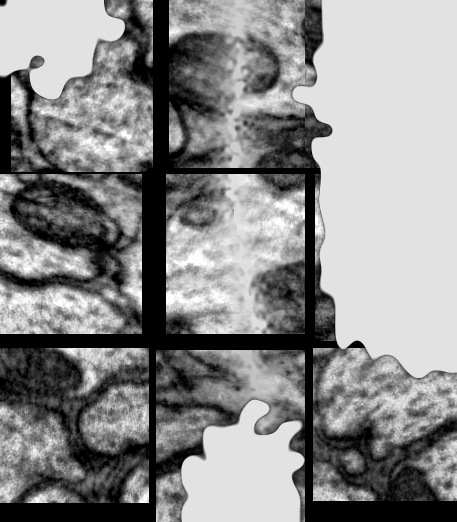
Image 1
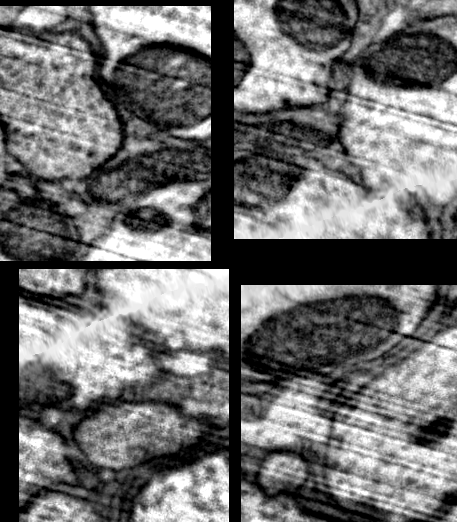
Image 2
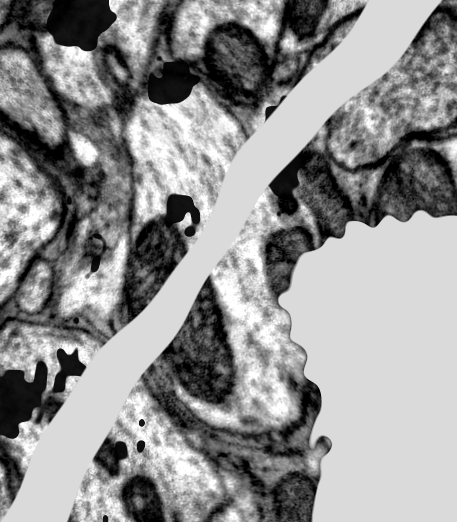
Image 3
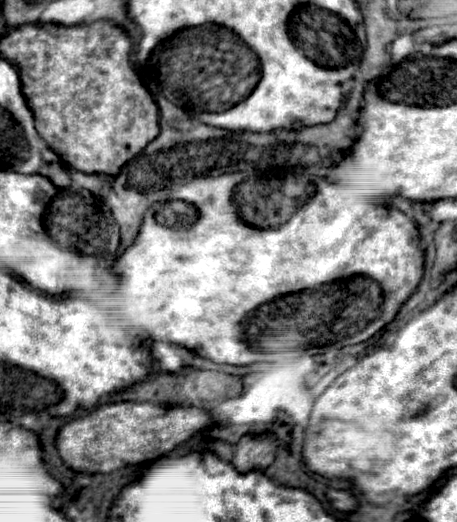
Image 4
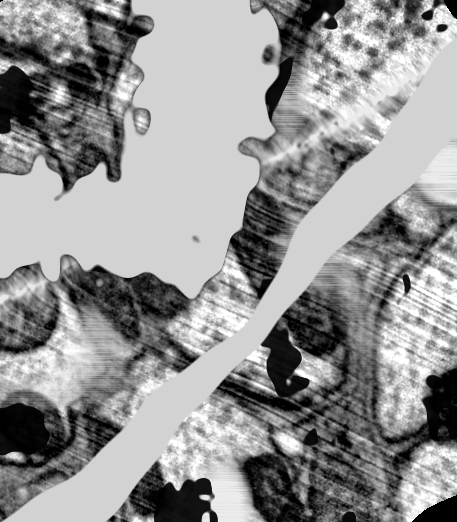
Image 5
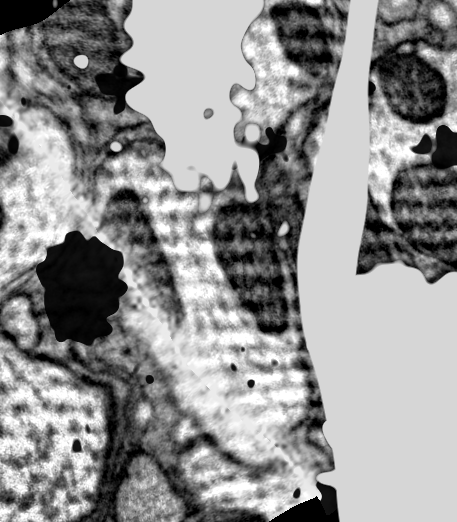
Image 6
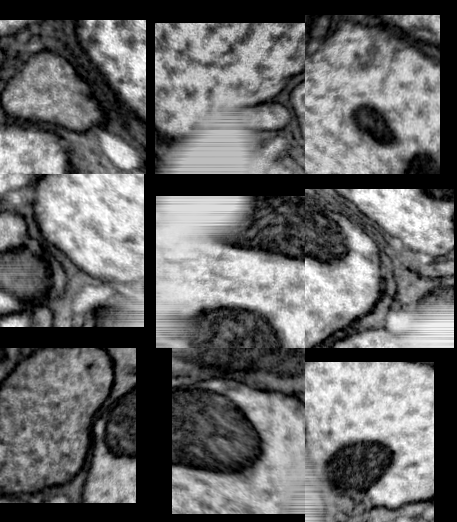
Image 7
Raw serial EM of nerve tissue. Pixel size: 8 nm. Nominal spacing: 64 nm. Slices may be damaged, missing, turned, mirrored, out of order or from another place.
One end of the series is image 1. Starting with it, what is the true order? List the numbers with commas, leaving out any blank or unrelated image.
1, 4, 2, 3, 7, 6, 5

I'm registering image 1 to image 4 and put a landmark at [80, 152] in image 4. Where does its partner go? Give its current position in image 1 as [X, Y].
[76, 163]

